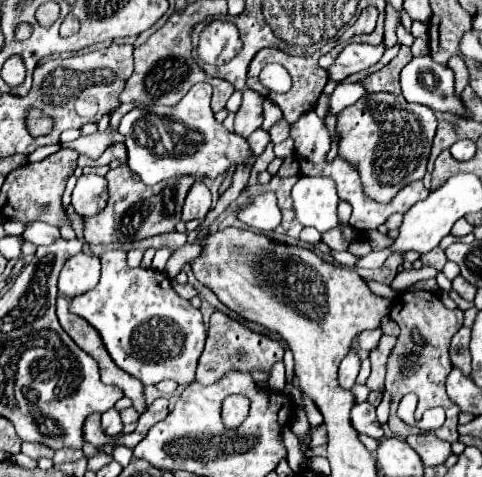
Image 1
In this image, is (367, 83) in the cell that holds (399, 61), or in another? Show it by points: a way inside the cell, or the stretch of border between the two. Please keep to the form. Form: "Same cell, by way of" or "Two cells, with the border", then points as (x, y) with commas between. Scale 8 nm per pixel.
Same cell, by way of (378, 86)

